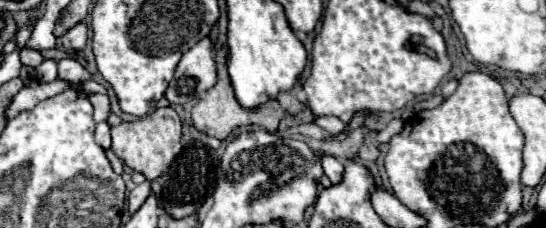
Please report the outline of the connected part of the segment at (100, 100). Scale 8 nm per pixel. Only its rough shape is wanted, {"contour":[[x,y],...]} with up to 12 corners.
{"contour":[[84,94],[94,106],[94,122],[110,116],[106,94]]}

